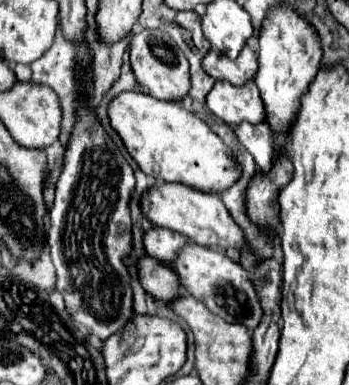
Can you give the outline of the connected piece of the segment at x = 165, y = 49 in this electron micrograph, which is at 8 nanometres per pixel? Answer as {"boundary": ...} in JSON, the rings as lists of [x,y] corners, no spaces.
{"boundary":[[[141,29],[133,35],[129,43],[129,55],[131,55],[131,69],[135,77],[139,79],[141,89],[155,97],[155,99],[173,99],[181,101],[183,95],[189,93],[191,79],[189,79],[189,63],[183,55],[183,51],[175,45],[173,37],[169,33],[163,33],[159,29]]]}

